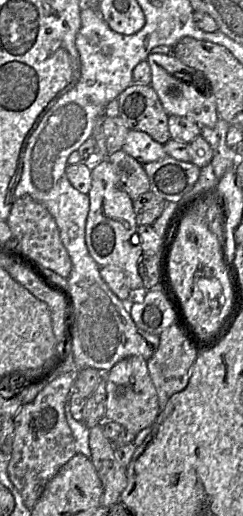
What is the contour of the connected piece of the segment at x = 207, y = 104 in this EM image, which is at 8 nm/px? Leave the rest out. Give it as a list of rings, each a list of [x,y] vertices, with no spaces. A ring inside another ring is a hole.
[[[150,53],[146,59],[151,69],[150,85],[156,91],[165,112],[189,118],[200,126],[214,127],[219,119],[215,99],[205,77],[193,68],[183,64],[172,54]],[[197,82],[207,88],[206,93]]]

